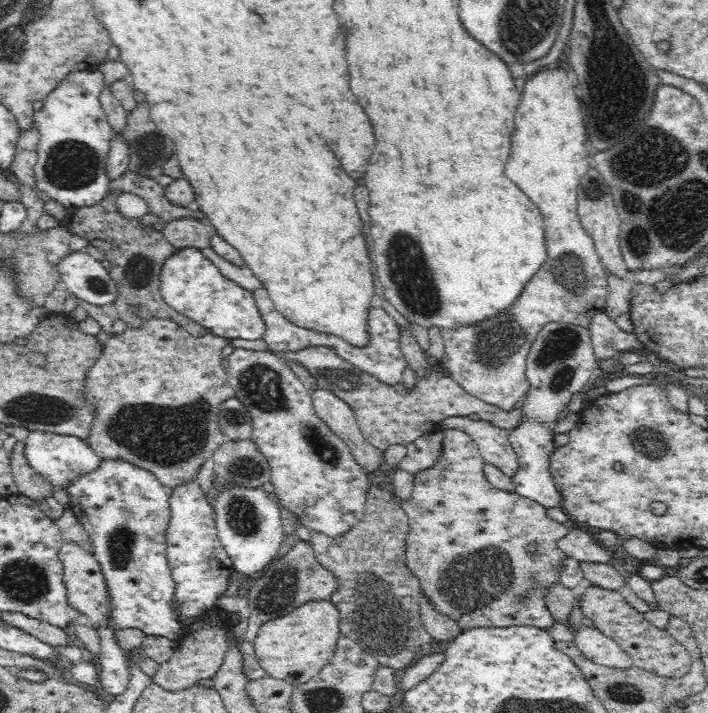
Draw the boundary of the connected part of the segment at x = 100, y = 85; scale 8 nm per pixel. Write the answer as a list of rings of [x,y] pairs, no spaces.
[[[99,70],[72,72],[45,98],[44,108],[33,116],[32,126],[40,134],[34,174],[37,188],[65,208],[100,204],[112,192],[106,167],[111,142],[116,136],[102,107],[105,77]]]

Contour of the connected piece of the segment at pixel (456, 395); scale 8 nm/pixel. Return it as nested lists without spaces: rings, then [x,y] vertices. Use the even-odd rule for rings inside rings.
[[[309,347],[298,352],[275,354],[286,361],[304,366],[317,379],[319,388],[334,393],[352,407],[361,425],[369,429],[375,426],[375,430],[365,436],[370,443],[383,451],[393,443],[408,445],[414,442],[446,418],[478,414],[482,420],[509,431],[516,430],[522,424],[522,409],[506,412],[502,408],[492,406],[472,396],[452,377],[444,376],[441,371],[431,370],[429,376],[417,379],[414,388],[408,388],[402,381],[393,385],[380,382],[380,379],[337,356],[330,348]]]

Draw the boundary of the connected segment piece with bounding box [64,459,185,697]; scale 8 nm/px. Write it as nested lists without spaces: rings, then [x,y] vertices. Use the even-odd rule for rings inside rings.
[[[101,459],[96,470],[76,475],[64,489],[69,494],[72,512],[85,524],[84,530],[92,539],[93,554],[106,577],[110,594],[111,623],[97,629],[101,639],[101,655],[96,663],[100,673],[100,694],[121,696],[129,688],[131,669],[126,649],[118,643],[117,633],[137,629],[147,636],[164,637],[175,642],[185,633],[184,626],[177,620],[177,613],[173,610],[175,583],[167,562],[166,532],[171,517],[170,491],[152,472],[124,459]]]

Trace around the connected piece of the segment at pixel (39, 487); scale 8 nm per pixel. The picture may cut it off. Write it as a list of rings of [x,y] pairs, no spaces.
[[[20,452],[11,454],[10,463],[12,463],[13,479],[22,495],[35,501],[52,496],[52,484],[48,484],[48,478],[40,480],[40,476],[36,476],[36,472],[32,472],[32,468],[28,468],[28,460],[20,458]]]

